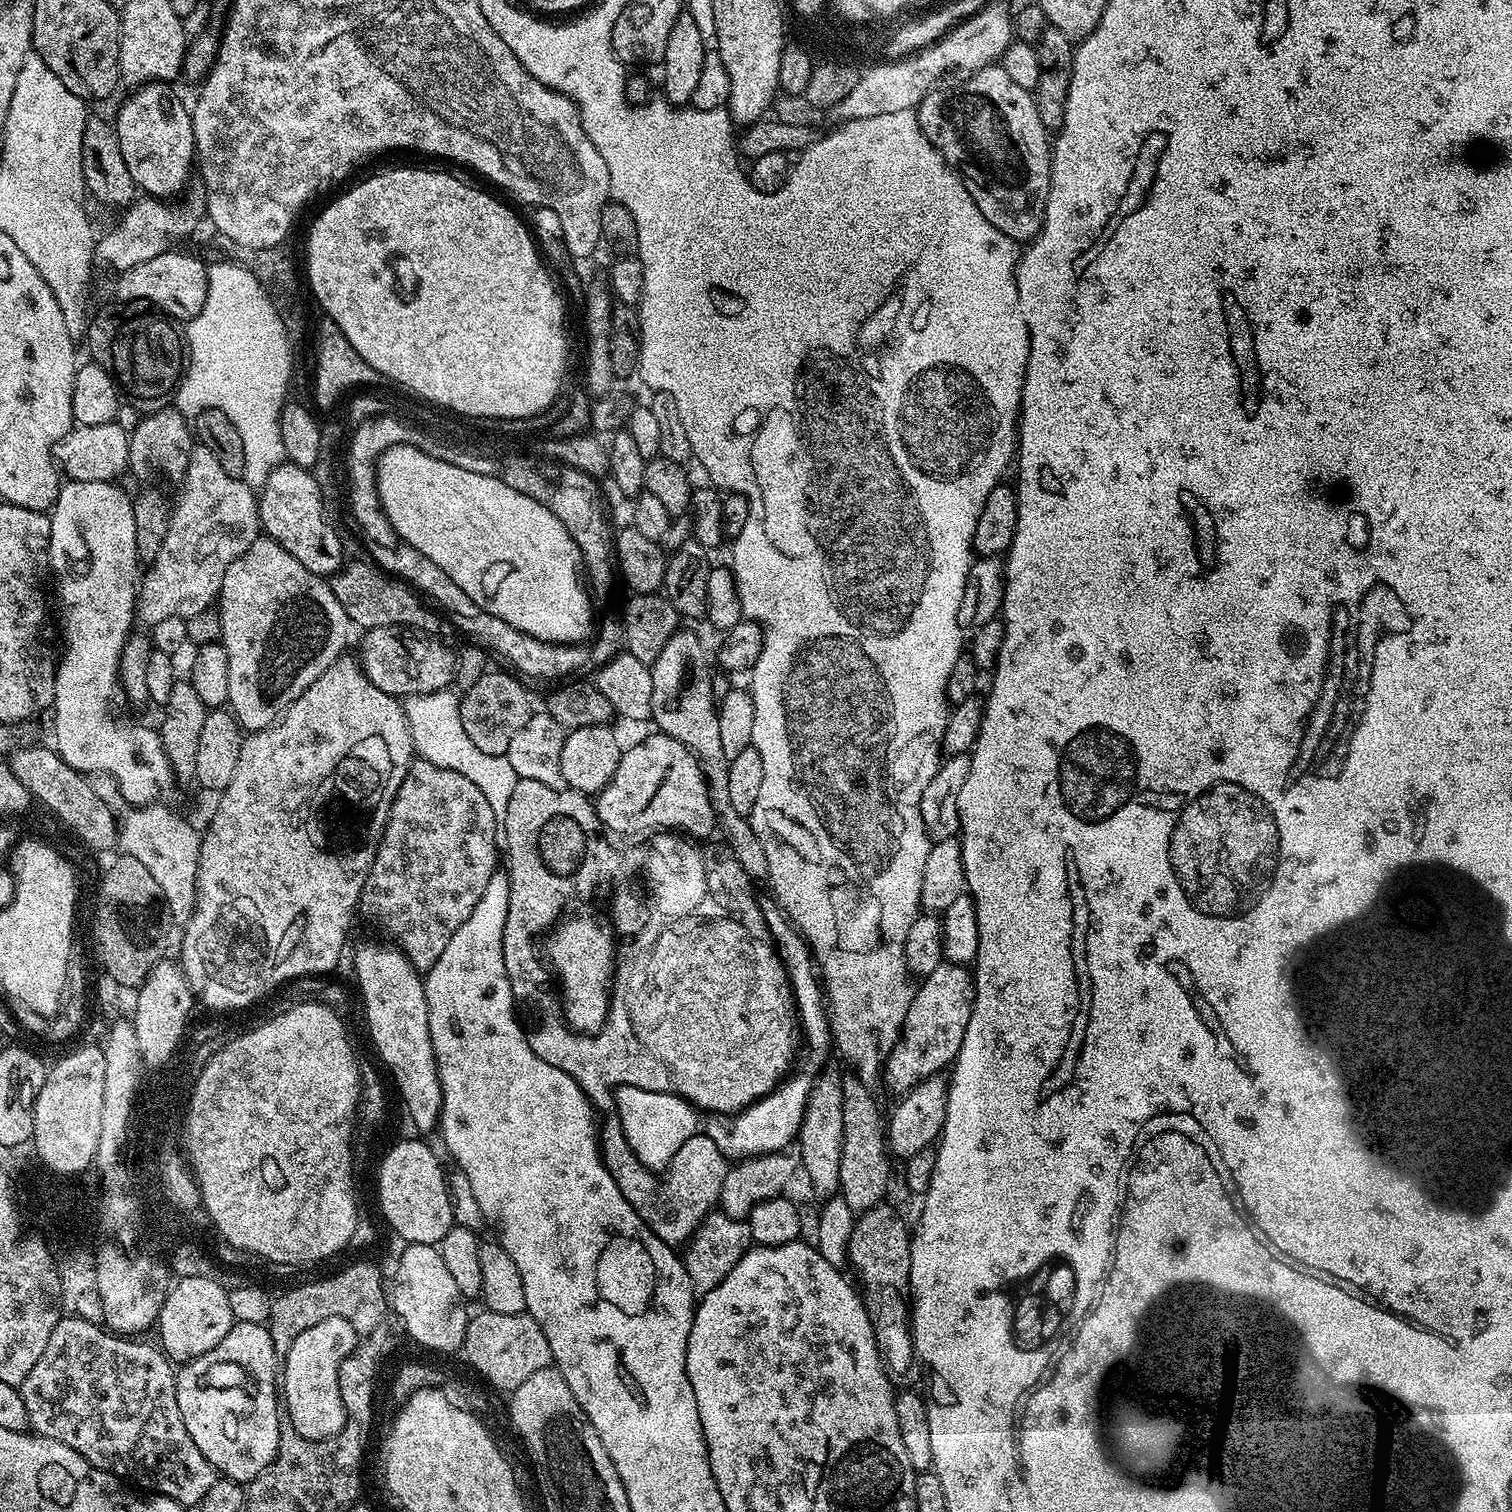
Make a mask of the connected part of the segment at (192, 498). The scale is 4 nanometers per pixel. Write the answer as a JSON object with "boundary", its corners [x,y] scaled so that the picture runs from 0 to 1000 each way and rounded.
{"boundary":[[[128,296],[120,319],[122,323],[111,342],[107,364],[91,386],[91,413],[101,414],[113,407],[129,409],[137,405],[145,395],[149,377],[165,364],[173,352],[170,326],[159,315],[149,313],[138,296]]]}

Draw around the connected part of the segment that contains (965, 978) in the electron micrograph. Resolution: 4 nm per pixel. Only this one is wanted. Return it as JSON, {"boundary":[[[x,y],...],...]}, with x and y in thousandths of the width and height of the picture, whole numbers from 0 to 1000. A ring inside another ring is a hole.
{"boundary":[[[622,636],[608,651],[604,655],[598,674],[597,687],[591,692],[583,710],[583,717],[592,724],[599,723],[607,718],[607,716],[624,710],[624,706],[626,707],[632,702],[639,679],[642,679],[643,661],[646,659],[646,655],[644,644],[638,638]]]}

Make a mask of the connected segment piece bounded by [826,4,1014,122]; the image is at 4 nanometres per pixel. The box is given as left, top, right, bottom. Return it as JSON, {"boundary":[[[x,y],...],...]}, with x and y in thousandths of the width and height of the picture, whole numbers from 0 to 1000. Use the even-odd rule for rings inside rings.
{"boundary":[[[653,3],[644,8],[640,13],[627,19],[621,26],[613,31],[595,38],[587,38],[584,42],[576,42],[569,48],[565,60],[557,65],[546,77],[552,81],[560,81],[567,78],[578,78],[578,75],[591,75],[593,73],[603,73],[608,65],[620,58],[619,56],[626,48],[636,45],[638,49],[642,49],[653,42],[659,42],[671,28],[670,9],[664,5]]]}

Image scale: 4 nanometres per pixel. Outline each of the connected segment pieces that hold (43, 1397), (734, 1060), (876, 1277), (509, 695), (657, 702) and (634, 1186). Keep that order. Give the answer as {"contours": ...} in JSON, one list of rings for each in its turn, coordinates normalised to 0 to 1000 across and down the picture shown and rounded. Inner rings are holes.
{"contours":[[[[43,870],[36,877],[36,882],[33,882],[33,888],[30,888],[30,893],[28,893],[28,898],[25,898],[22,906],[20,906],[20,909],[17,909],[15,915],[13,916],[15,927],[17,927],[19,944],[23,949],[30,950],[36,954],[41,954],[44,956],[46,956],[46,959],[49,959],[54,964],[57,964],[58,968],[67,971],[68,974],[73,974],[75,976],[81,978],[83,979],[84,979],[83,978],[88,979],[89,981],[93,981],[95,984],[101,984],[98,985],[101,987],[111,989],[113,992],[118,993],[118,995],[132,995],[136,985],[139,985],[139,983],[142,983],[144,974],[139,967],[136,967],[134,959],[131,959],[131,956],[128,956],[128,951],[126,951],[126,946],[123,946],[123,940],[120,940],[120,933],[118,933],[118,925],[116,924],[117,905],[103,888],[101,888],[101,890],[92,889],[93,888],[90,885],[83,885],[79,882],[75,882],[67,878],[65,875]]],[[[414,620],[411,622],[413,622],[409,624],[406,630],[406,642],[403,651],[402,673],[399,680],[394,684],[387,684],[379,681],[372,674],[368,665],[367,667],[364,660],[360,659],[357,661],[357,667],[360,669],[357,672],[357,678],[353,683],[349,683],[351,694],[353,694],[353,697],[356,697],[356,700],[358,700],[358,702],[364,702],[364,705],[369,705],[369,708],[377,710],[377,713],[380,713],[382,716],[382,718],[389,724],[392,731],[401,733],[399,734],[405,732],[405,720],[409,719],[410,717],[423,719],[425,721],[429,722],[446,722],[448,725],[451,726],[452,728],[456,728],[466,736],[471,735],[468,737],[481,737],[479,735],[489,737],[500,729],[501,728],[503,728],[505,725],[511,724],[520,710],[524,690],[524,681],[528,678],[524,675],[523,663],[526,663],[526,660],[524,657],[523,650],[521,649],[521,642],[511,622],[504,621],[503,626],[499,626],[499,628],[495,628],[497,631],[497,636],[489,638],[489,640],[487,639],[485,643],[470,643],[470,638],[458,638],[456,640],[442,640],[442,639],[439,640],[439,638],[434,636],[434,632],[433,632],[434,628],[429,622],[419,622],[417,624]]],[[[583,795],[575,802],[568,802],[566,813],[563,815],[562,824],[561,825],[561,836],[569,841],[570,851],[570,859],[575,874],[579,880],[579,890],[582,891],[582,897],[585,899],[585,903],[587,905],[587,909],[591,913],[598,913],[603,907],[603,899],[606,899],[606,889],[603,887],[603,879],[602,878],[602,862],[599,858],[602,854],[602,827],[603,826],[603,818],[602,812],[598,810],[598,807],[587,797]]],[[[322,443],[313,454],[307,456],[304,460],[306,480],[311,491],[313,491],[313,493],[316,493],[319,499],[334,499],[340,485],[343,485],[343,483],[345,483],[345,480],[348,480],[348,478],[353,473],[352,463],[347,456],[347,450],[342,448],[338,444],[334,444]]],[[[448,417],[440,425],[434,437],[430,440],[431,443],[431,478],[434,478],[438,486],[451,491],[460,500],[466,517],[468,521],[470,533],[474,536],[476,552],[479,552],[481,563],[490,571],[491,575],[498,583],[508,582],[508,571],[504,557],[497,549],[495,540],[483,533],[483,511],[482,503],[478,498],[477,486],[475,483],[475,464],[471,458],[471,447],[466,440],[466,426],[460,418]]],[[[460,750],[451,757],[447,763],[440,767],[439,771],[425,771],[425,773],[429,777],[429,782],[415,781],[412,784],[412,791],[434,818],[438,819],[439,821],[446,825],[454,822],[463,812],[464,808],[476,796],[477,786],[481,773],[481,767],[474,760],[474,757],[467,750]]]]}

